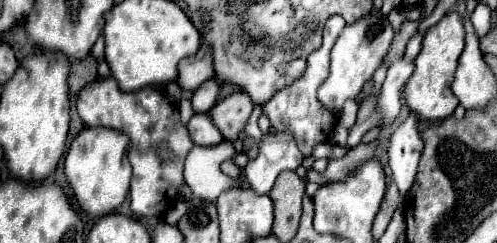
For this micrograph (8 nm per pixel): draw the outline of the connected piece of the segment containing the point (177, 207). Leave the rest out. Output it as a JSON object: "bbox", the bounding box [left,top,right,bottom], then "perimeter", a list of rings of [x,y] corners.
{"bbox":[167,201,187,225],"perimeter":[[[177,201],[177,203],[174,204],[174,207],[171,207],[171,209],[167,211],[167,223],[175,225],[175,223],[177,223],[185,213],[187,213],[187,210],[186,202]]]}

